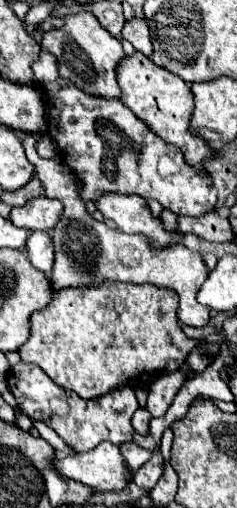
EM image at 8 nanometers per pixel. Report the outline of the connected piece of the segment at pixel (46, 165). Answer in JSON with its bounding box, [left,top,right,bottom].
[22,132,210,326]

